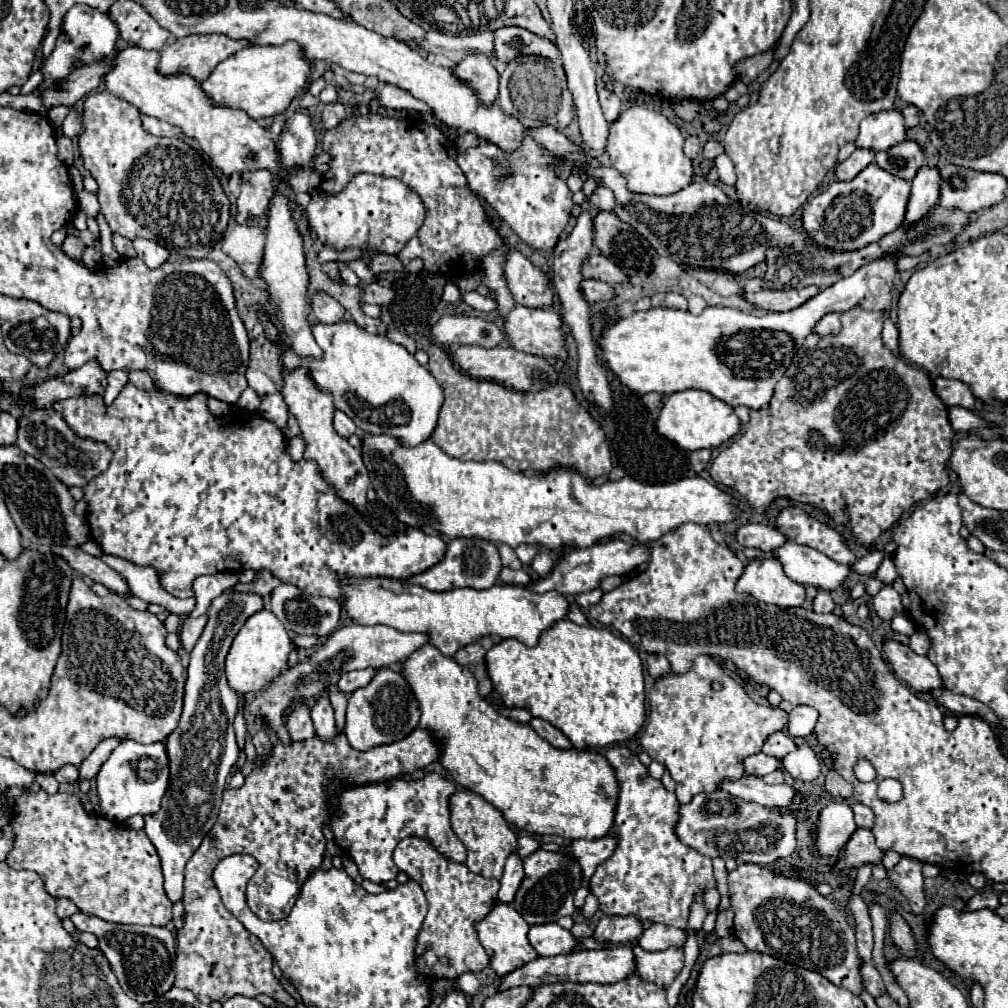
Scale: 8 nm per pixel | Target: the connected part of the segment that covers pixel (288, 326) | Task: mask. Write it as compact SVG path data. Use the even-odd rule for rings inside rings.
M273 195L269 203L269 229L267 229L267 247L261 267L261 277L267 283L269 295L273 303L277 305L277 317L283 325L287 345L295 349L301 357L317 357L321 355L321 349L317 347L313 333L311 333L311 321L309 317L309 295L307 295L307 269L305 269L305 253L303 253L303 239L295 227L295 221L289 211L289 203L295 199L295 195Z

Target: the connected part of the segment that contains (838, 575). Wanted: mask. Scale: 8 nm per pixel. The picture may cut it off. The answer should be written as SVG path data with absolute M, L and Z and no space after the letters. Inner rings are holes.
M787 541L775 551L777 559L781 559L781 565L789 579L801 583L801 585L813 585L825 591L837 589L845 577L849 575L851 567L837 563L829 559L825 553L799 545L793 541Z

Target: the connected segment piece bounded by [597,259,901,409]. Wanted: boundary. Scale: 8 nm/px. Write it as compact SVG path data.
M881 259L881 263L869 263L861 269L857 269L851 277L843 277L831 287L819 291L815 297L805 301L803 305L783 311L783 313L765 313L765 315L751 315L743 313L739 309L729 307L705 307L701 315L693 315L689 311L677 311L677 309L649 309L649 311L637 311L629 319L617 321L613 327L607 327L603 331L603 337L597 341L599 345L599 359L601 365L613 369L613 373L621 379L623 385L627 385L631 391L645 395L651 391L657 391L661 395L671 395L685 389L701 389L717 399L725 401L731 407L745 405L749 409L767 409L769 401L773 397L775 383L785 375L787 367L791 365L797 345L803 345L805 337L813 331L815 323L833 311L849 311L853 307L861 307L865 311L883 311L885 323L883 323L883 343L889 347L889 351L895 357L899 355L899 333L895 323L889 319L891 311L891 289L893 289L893 277L897 273L895 259Z

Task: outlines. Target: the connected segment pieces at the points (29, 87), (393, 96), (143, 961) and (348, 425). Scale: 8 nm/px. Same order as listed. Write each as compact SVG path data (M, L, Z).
M37 69L35 73L31 73L29 81L21 87L21 93L31 93L31 91L35 91L43 81L45 81L45 75L41 73L41 69Z
M383 85L377 93L377 101L385 109L404 109L420 114L431 113L429 107L425 107L425 103L421 103L419 99L413 99L407 91L401 91L399 87L393 87L393 85Z
M77 911L71 915L71 921L79 931L91 931L99 939L99 949L109 959L113 971L117 973L119 985L123 991L137 999L139 1003L149 1003L157 999L157 995L163 995L173 987L175 979L175 935L167 927L155 927L155 925L121 925L121 923L109 923L95 915Z
M335 411L333 427L335 427L335 431L337 431L341 437L351 437L351 435L357 431L355 423L353 423L353 421L343 413L343 411Z

